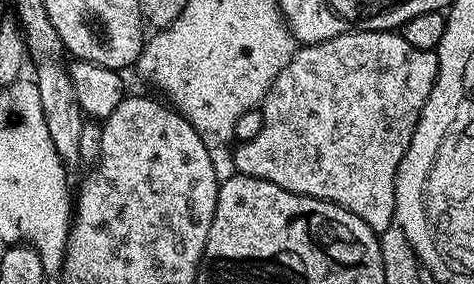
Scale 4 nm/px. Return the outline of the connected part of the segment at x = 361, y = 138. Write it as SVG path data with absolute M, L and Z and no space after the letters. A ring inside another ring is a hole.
M397 30L349 31L323 43L299 46L262 100L260 133L233 148L234 170L272 181L272 185L297 195L340 205L380 237L392 225L396 169L400 169L400 157L412 141L412 129L416 129L420 109L432 93L437 72L437 50L415 49Z

